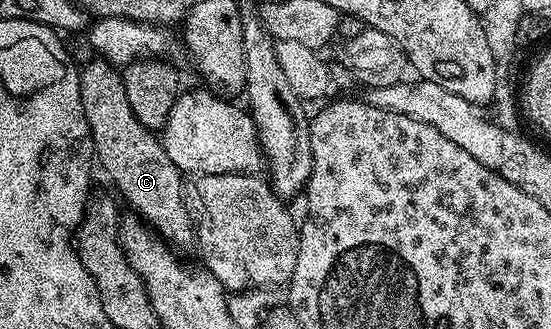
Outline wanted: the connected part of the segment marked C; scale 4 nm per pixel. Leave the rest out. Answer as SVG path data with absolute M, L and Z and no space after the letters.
M103 57L93 60L80 71L80 100L99 170L101 167L112 178L120 190L119 198L124 198L165 243L176 249L190 246L194 243L194 228L184 204L185 180L181 171L166 157L163 142L134 117L126 99L123 74Z

